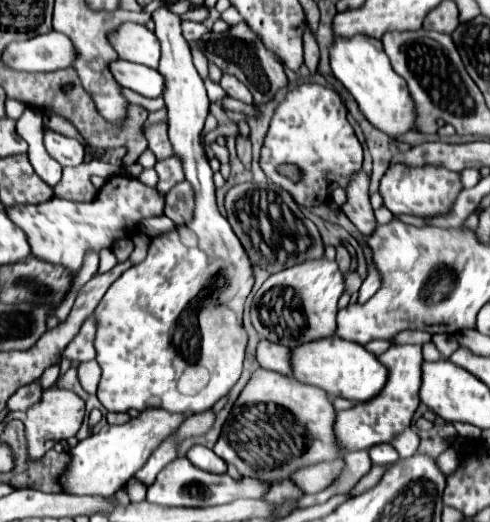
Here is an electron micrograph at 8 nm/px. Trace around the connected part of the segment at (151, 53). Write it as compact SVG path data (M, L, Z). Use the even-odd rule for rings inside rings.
M126 22L118 30L108 34L110 44L114 46L118 58L144 64L148 68L158 68L160 60L160 42L154 32L142 24Z

